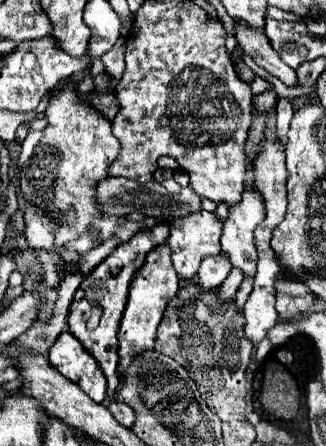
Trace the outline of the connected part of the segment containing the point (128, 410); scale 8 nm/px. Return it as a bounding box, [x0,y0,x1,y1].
[109,401,135,429]

